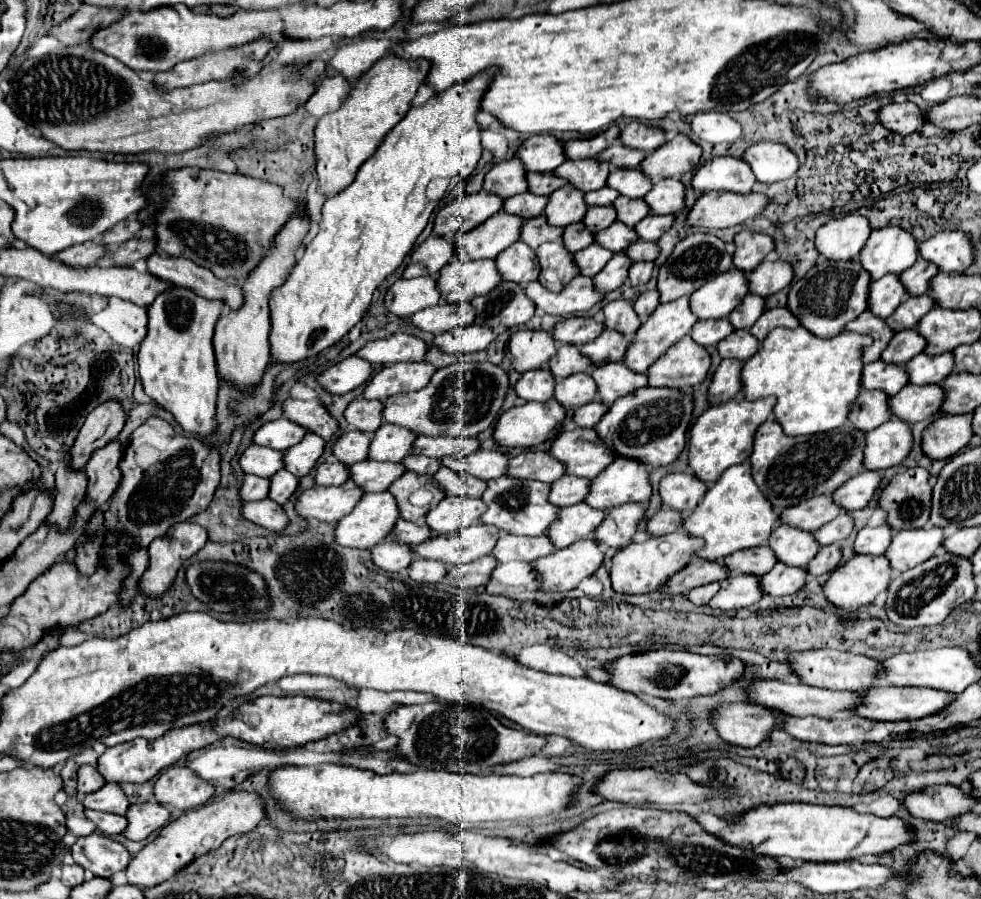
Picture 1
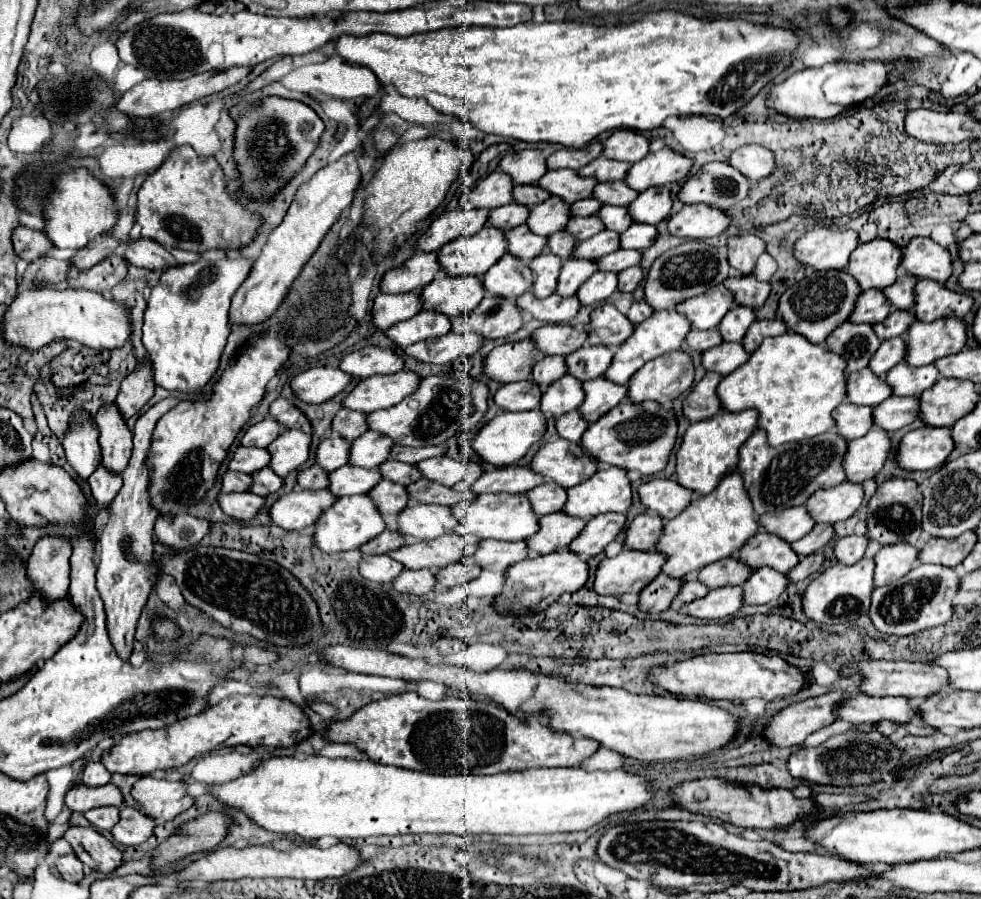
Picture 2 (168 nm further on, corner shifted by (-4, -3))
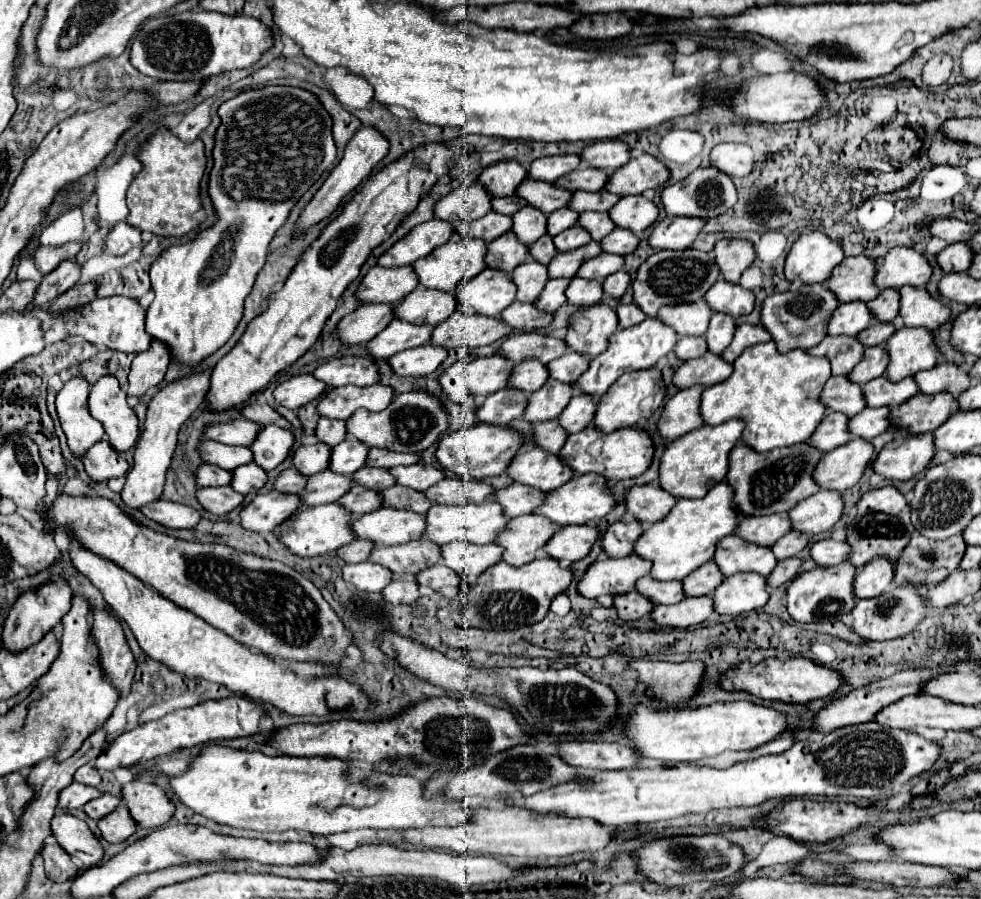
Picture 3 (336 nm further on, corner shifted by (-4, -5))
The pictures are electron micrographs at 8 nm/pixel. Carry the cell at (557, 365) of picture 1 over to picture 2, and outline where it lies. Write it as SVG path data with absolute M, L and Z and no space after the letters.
M544 357L540 363L536 363L532 371L532 379L544 389L552 381L558 381L560 377L568 375L568 365L564 365L566 357Z

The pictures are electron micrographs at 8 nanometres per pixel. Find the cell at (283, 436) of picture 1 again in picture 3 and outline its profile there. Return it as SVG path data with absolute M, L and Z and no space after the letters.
M232 419L228 423L214 423L204 427L204 437L214 439L226 445L244 445L248 447L260 431L260 425L246 419Z

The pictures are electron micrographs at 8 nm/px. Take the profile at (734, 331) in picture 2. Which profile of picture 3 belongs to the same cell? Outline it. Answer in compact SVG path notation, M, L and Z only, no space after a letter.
M714 313L708 325L708 331L706 331L708 351L714 355L720 355L730 345L734 337L734 329L736 329L736 321L730 315Z

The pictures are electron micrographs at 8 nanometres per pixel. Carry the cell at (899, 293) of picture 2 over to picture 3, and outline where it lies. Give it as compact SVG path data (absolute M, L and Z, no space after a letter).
M884 289L876 299L868 301L868 309L872 311L874 319L882 323L890 323L898 315L898 307L900 307L900 299L898 299L898 291L894 289Z

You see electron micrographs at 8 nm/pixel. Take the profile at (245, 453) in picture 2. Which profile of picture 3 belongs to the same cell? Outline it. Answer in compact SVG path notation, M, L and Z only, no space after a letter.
M200 441L198 451L202 461L218 465L226 471L234 471L244 463L252 463L252 451L248 447L232 447L218 441Z

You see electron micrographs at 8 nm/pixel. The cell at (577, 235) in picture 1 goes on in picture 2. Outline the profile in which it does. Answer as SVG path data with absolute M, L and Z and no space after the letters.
M568 231L554 233L554 235L550 235L550 239L548 239L548 249L550 249L554 255L558 255L560 259L572 257L572 249L576 249L576 245L578 245L576 237L572 237L572 233L568 233Z

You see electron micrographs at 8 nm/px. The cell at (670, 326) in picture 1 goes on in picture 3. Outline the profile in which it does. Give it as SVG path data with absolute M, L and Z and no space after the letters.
M646 319L634 327L628 327L628 329L620 329L612 335L612 339L608 339L608 349L604 353L600 353L596 359L590 361L590 367L588 371L584 371L584 375L580 375L580 379L572 385L572 387L578 387L580 393L584 395L592 395L592 397L600 397L604 395L604 391L622 375L622 373L628 373L628 371L640 371L640 369L650 369L654 367L662 357L666 357L676 341L678 341L678 335L672 327L660 323L658 319Z

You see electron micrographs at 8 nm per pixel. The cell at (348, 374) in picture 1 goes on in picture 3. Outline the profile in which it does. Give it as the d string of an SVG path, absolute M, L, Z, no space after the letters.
M296 375L286 379L274 389L274 399L286 409L298 409L326 391L326 385L314 379L314 375Z

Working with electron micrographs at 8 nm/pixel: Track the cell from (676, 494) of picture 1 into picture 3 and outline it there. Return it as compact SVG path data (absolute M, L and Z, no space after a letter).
M634 485L624 493L626 511L632 513L642 527L650 527L652 523L664 519L670 507L676 503L672 495L662 491L658 485Z

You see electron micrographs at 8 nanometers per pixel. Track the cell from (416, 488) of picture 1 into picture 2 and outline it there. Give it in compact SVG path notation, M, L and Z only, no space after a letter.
M380 481L370 491L370 497L374 499L382 515L398 517L400 509L408 507L408 489L404 485L396 485L394 481Z

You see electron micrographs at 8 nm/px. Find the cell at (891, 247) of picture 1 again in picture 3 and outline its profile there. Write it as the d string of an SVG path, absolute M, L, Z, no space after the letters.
M858 255L858 257L846 257L830 275L826 281L826 287L840 299L840 303L850 301L870 301L876 299L880 293L874 285L876 275L876 261Z

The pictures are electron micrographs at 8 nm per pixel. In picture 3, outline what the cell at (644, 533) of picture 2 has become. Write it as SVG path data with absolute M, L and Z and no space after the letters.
M626 512L622 520L612 523L604 535L602 535L602 551L610 557L626 557L632 553L632 547L634 547L634 541L640 537L642 533L642 527L640 523L636 523L636 519L633 518L631 513Z

